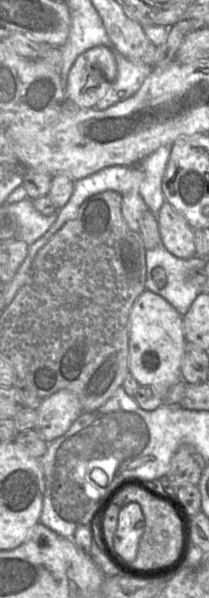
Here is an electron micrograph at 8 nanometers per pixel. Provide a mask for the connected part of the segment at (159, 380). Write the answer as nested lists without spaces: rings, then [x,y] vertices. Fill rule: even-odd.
[[[145,289],[135,300],[129,314],[128,369],[140,386],[149,386],[157,394],[166,394],[181,378],[181,361],[185,348],[183,316],[164,298]]]

